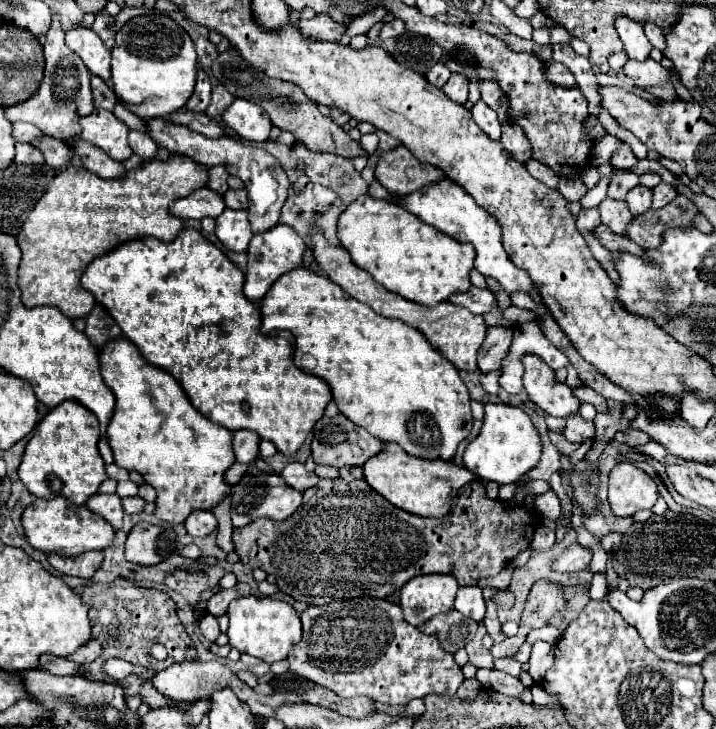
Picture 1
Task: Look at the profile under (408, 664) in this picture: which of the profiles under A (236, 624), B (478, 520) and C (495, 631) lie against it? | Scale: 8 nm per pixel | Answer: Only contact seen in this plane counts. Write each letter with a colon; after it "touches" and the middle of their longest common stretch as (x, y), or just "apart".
A: touches (300, 637)
B: touches (347, 599)
C: apart

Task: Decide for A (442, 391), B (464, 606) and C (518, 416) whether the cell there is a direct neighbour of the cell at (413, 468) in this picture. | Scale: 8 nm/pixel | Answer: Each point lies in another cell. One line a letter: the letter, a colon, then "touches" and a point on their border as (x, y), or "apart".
A: touches (416, 457)
B: apart
C: touches (472, 472)

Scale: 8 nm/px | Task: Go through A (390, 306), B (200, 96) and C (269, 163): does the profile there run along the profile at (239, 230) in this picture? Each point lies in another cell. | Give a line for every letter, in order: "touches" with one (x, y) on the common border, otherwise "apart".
A: apart
B: apart
C: touches (249, 222)

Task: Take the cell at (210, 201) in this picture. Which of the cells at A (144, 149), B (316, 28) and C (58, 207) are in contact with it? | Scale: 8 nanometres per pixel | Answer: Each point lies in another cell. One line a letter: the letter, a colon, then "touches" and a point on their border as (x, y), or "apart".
A: apart
B: apart
C: touches (180, 198)

